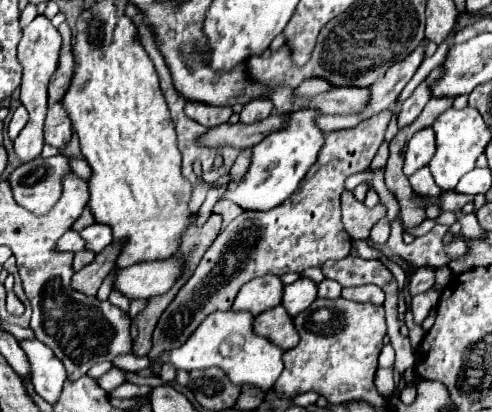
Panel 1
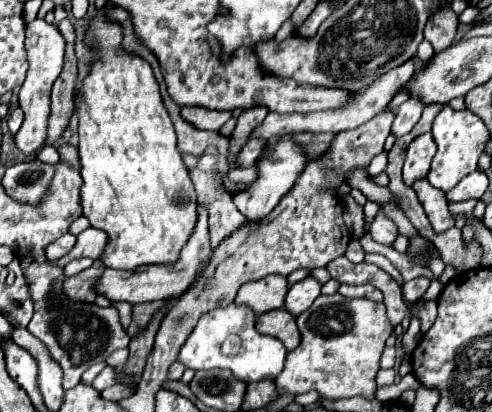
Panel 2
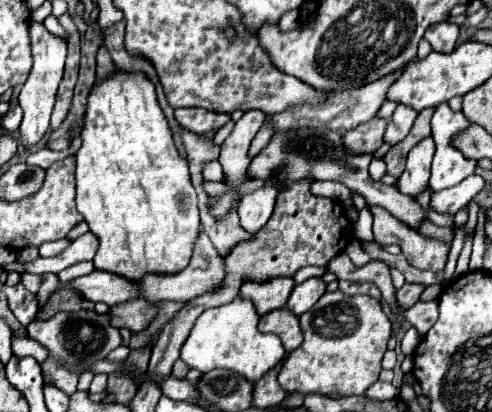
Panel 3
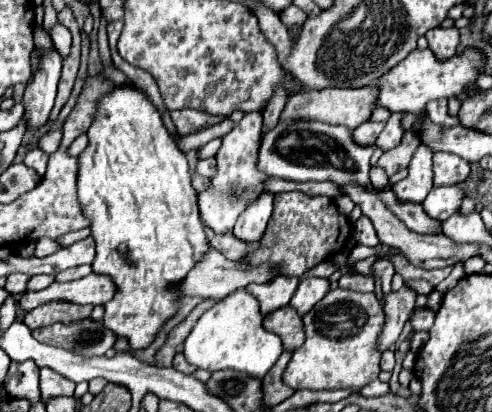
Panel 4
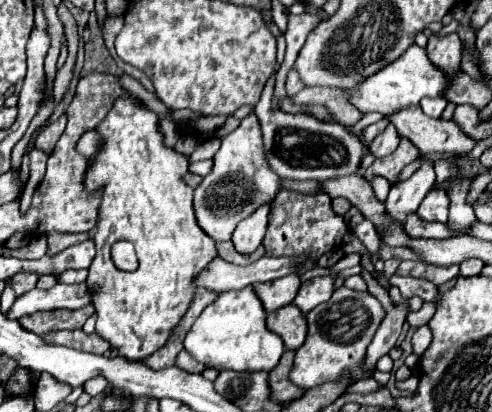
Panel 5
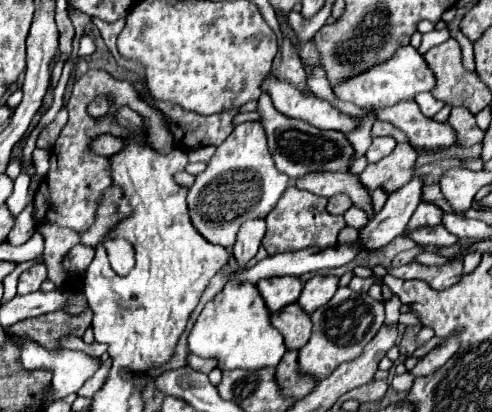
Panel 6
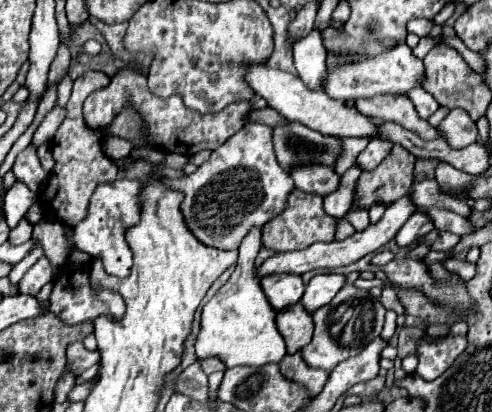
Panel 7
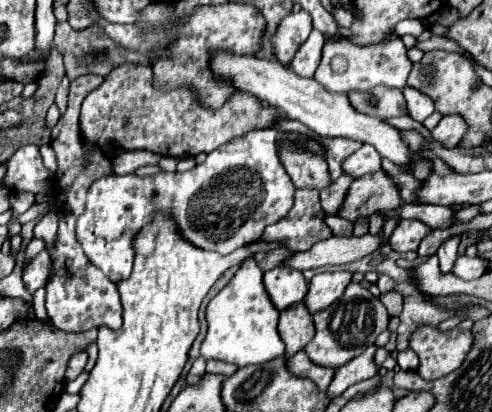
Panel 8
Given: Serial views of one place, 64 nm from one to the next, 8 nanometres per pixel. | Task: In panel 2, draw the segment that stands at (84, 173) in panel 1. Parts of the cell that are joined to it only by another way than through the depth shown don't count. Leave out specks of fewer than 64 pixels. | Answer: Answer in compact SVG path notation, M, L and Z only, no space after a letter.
M62 144L62 146L58 146L58 152L60 152L60 160L62 160L64 164L80 170L80 158L78 158L78 150L76 150L74 146Z

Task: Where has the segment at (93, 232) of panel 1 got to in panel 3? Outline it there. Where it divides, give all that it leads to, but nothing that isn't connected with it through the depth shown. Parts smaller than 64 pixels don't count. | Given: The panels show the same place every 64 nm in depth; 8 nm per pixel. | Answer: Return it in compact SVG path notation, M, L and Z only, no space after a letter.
M86 232L82 234L80 238L76 238L70 248L66 248L62 254L54 256L54 258L36 258L34 262L30 264L20 264L20 262L12 262L12 264L6 264L4 270L6 272L32 272L32 274L44 274L44 272L54 272L58 274L60 270L76 264L76 262L82 262L82 260L92 260L94 254L96 254L96 248L100 246L100 240L96 240L96 236L92 236L92 232Z

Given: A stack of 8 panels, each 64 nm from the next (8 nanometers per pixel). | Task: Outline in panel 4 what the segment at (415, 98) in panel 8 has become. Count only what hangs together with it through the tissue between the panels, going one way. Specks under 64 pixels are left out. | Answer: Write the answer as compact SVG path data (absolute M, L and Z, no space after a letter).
M434 100L434 102L430 102L430 104L426 106L426 112L428 112L428 118L430 118L434 124L438 124L438 126L448 128L448 126L458 126L458 124L460 124L458 116L450 116L450 114L448 114L448 104L446 104L446 100Z

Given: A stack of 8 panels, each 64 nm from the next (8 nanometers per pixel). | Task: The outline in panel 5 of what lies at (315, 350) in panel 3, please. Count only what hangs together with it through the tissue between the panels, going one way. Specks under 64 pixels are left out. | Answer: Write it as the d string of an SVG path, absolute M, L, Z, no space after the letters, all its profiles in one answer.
M336 288L330 300L318 304L306 314L308 336L296 350L294 366L290 370L290 382L302 390L316 388L326 382L340 382L348 372L352 382L372 378L372 370L366 368L366 348L372 342L380 322L384 320L384 308L370 292L356 292L348 288Z

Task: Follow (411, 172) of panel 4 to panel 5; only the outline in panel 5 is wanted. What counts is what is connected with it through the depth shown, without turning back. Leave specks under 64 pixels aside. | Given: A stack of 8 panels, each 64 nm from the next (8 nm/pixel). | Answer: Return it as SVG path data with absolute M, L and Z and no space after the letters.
M422 160L420 168L408 180L392 184L386 200L386 210L396 222L404 224L406 216L410 212L416 212L424 196L434 188L436 176L432 168L434 168L432 160Z

